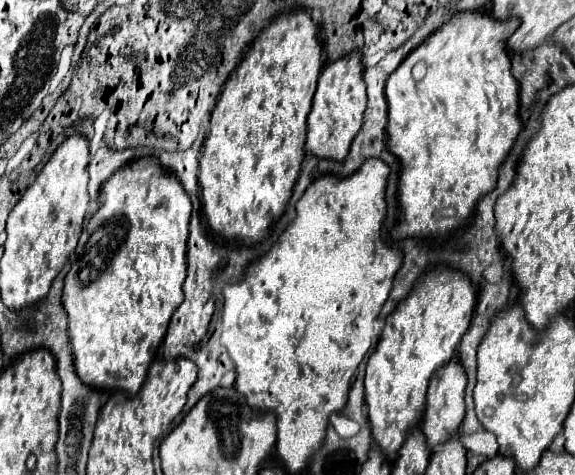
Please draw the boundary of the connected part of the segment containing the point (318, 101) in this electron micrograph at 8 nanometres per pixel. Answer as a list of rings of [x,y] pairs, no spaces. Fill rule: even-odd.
[[[355,50],[331,64],[327,64],[317,80],[317,90],[313,96],[313,108],[307,118],[306,151],[319,158],[329,158],[341,162],[363,124],[363,112],[367,108],[363,64],[361,54]]]

